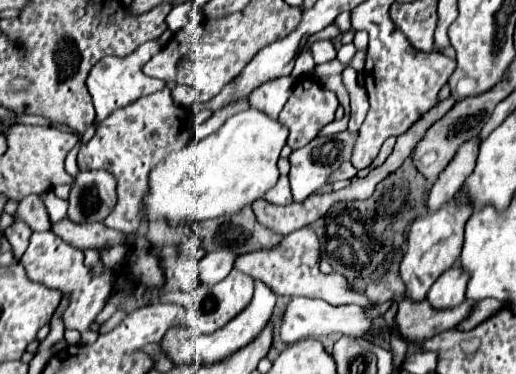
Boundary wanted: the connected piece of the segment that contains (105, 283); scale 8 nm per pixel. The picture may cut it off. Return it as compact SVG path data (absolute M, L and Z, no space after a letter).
M42 231L42 233L32 233L30 237L30 245L26 249L26 253L22 255L20 263L24 265L28 277L32 281L44 283L48 287L58 287L64 293L74 293L76 297L70 299L70 307L64 313L64 323L66 329L78 329L78 331L90 331L90 325L96 321L96 315L102 311L108 295L112 291L124 291L126 293L126 303L122 305L122 309L126 309L128 313L142 307L142 303L136 299L136 295L146 293L144 287L138 287L134 283L130 283L124 275L124 271L116 271L116 273L106 273L100 277L94 277L88 267L84 265L84 253L76 247L72 247L70 243L66 243L64 239L60 239L58 235L54 235L52 231Z

